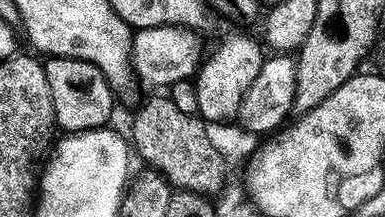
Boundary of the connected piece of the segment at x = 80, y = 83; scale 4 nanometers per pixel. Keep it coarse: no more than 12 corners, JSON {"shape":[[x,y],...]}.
{"shape":[[43,61],[64,134],[102,129],[116,94],[93,63]]}

